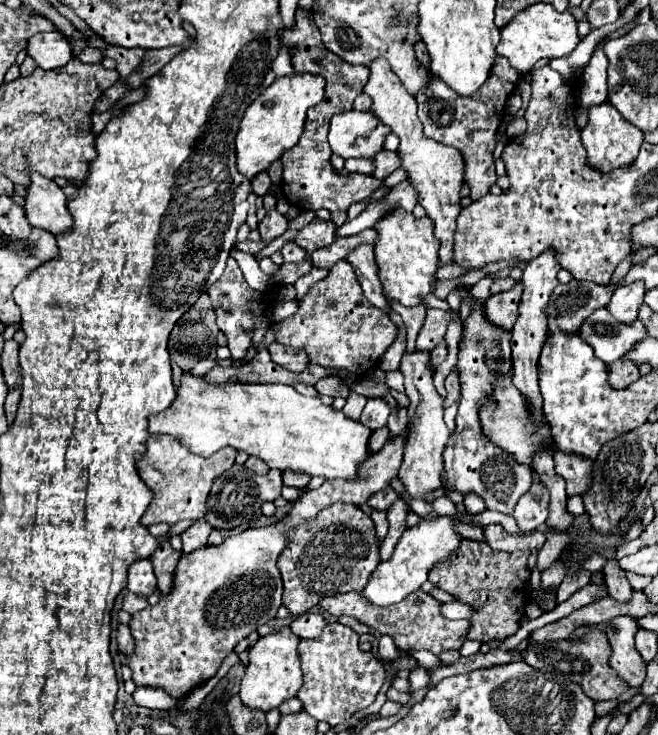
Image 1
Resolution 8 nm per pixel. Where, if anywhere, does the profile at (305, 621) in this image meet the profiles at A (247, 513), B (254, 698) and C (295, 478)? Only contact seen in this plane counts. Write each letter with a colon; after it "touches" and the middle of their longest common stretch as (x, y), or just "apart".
A: apart
B: touches (294, 633)
C: apart

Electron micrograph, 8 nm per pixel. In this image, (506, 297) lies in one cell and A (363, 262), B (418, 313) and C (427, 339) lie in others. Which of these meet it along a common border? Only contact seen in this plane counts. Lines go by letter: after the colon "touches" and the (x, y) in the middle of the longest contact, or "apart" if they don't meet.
A: apart
B: apart
C: apart

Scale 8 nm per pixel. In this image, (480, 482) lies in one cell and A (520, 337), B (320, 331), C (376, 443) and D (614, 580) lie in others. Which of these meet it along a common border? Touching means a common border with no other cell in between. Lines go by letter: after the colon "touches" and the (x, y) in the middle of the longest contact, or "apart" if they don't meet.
A: touches (511, 349)
B: apart
C: apart
D: apart

